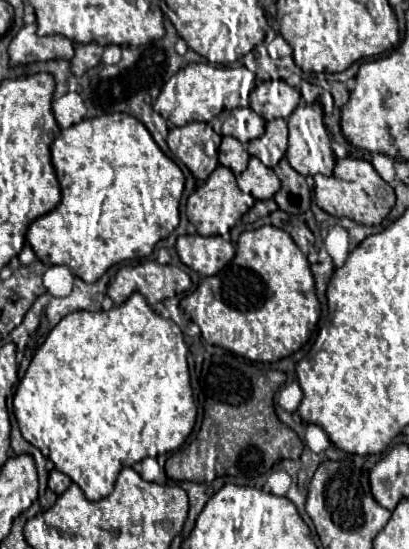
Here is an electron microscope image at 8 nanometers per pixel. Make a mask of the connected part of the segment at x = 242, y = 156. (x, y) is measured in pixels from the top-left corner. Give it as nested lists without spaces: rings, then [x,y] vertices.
[[[225,136],[219,146],[219,162],[233,170],[233,174],[241,174],[249,162],[249,152],[237,138]]]

